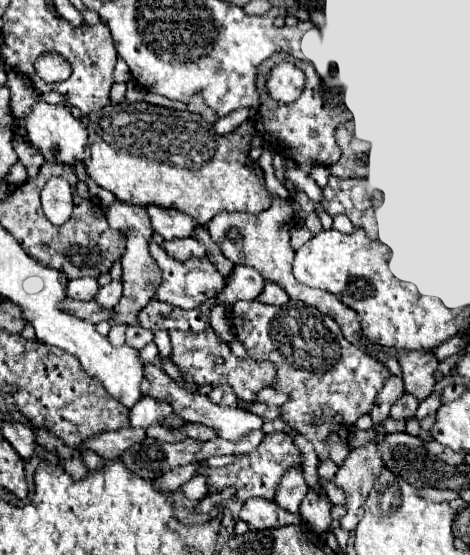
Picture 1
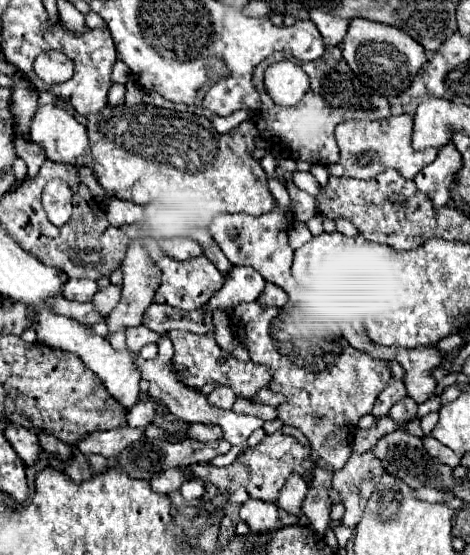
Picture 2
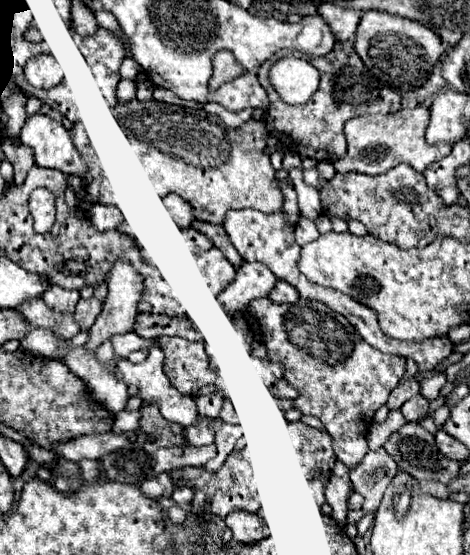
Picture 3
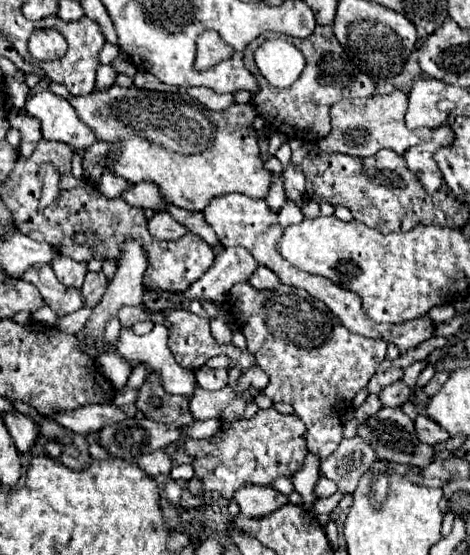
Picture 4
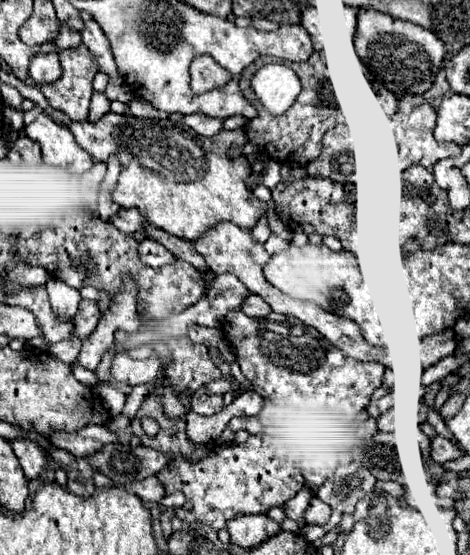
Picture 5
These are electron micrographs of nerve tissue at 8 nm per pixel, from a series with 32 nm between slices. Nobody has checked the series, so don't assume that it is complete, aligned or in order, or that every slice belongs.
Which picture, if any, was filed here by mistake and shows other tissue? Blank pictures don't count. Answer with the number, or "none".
none

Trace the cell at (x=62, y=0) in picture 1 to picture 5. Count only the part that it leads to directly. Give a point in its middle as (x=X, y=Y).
(x=68, y=38)

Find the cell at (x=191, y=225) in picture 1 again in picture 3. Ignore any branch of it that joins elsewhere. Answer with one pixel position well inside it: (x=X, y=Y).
(x=173, y=209)

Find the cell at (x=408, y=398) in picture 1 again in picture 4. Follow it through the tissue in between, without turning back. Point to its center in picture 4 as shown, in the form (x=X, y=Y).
(x=394, y=396)

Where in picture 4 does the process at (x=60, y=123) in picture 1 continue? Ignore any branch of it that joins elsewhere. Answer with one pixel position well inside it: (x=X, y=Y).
(x=59, y=122)

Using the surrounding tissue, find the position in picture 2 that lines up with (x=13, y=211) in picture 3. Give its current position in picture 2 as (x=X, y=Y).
(x=28, y=204)

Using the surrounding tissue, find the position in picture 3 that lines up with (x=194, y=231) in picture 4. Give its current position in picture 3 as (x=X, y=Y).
(x=215, y=246)

